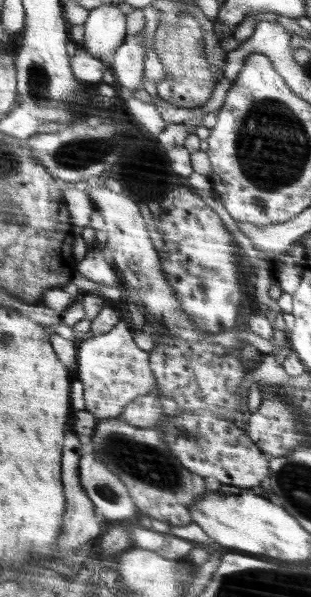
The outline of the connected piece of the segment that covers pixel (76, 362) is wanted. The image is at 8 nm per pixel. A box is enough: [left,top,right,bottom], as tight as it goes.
[72,319,159,419]

